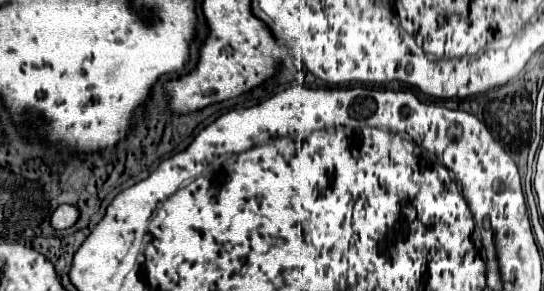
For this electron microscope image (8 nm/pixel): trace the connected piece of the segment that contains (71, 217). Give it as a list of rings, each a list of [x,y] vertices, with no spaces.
[[[62,204],[62,206],[58,206],[56,212],[52,214],[52,220],[50,220],[50,222],[52,222],[52,228],[64,230],[64,228],[74,226],[76,220],[78,220],[78,216],[80,216],[80,212],[78,212],[76,206],[72,206],[72,204]]]

